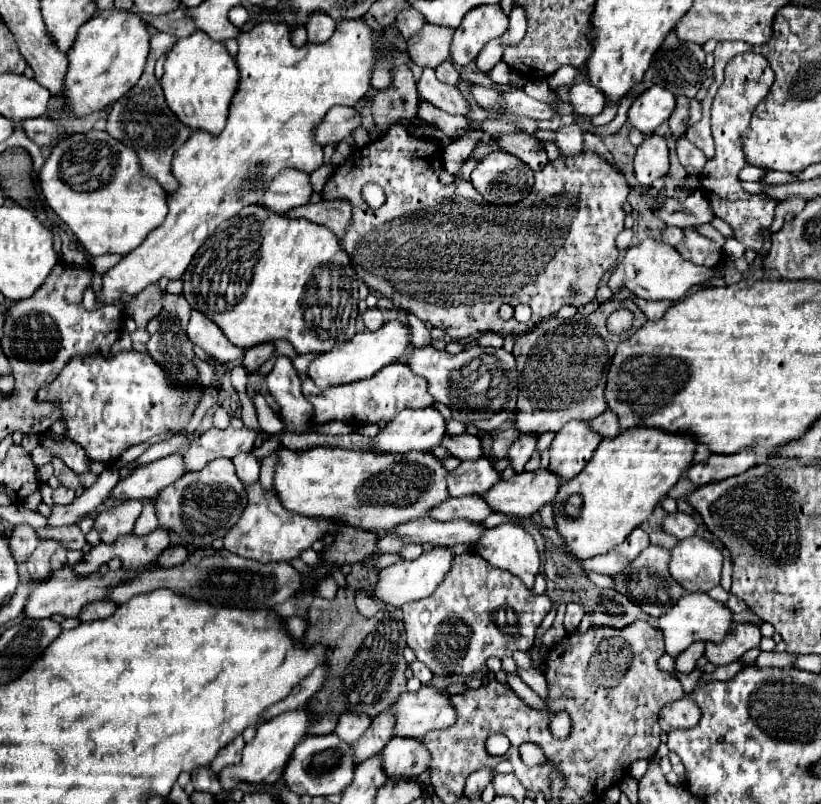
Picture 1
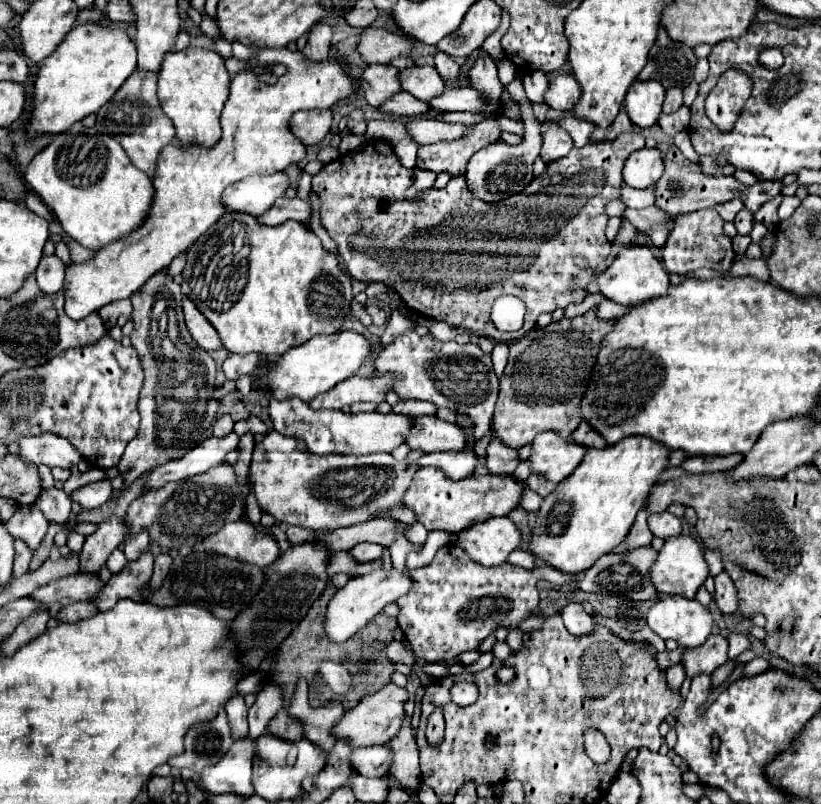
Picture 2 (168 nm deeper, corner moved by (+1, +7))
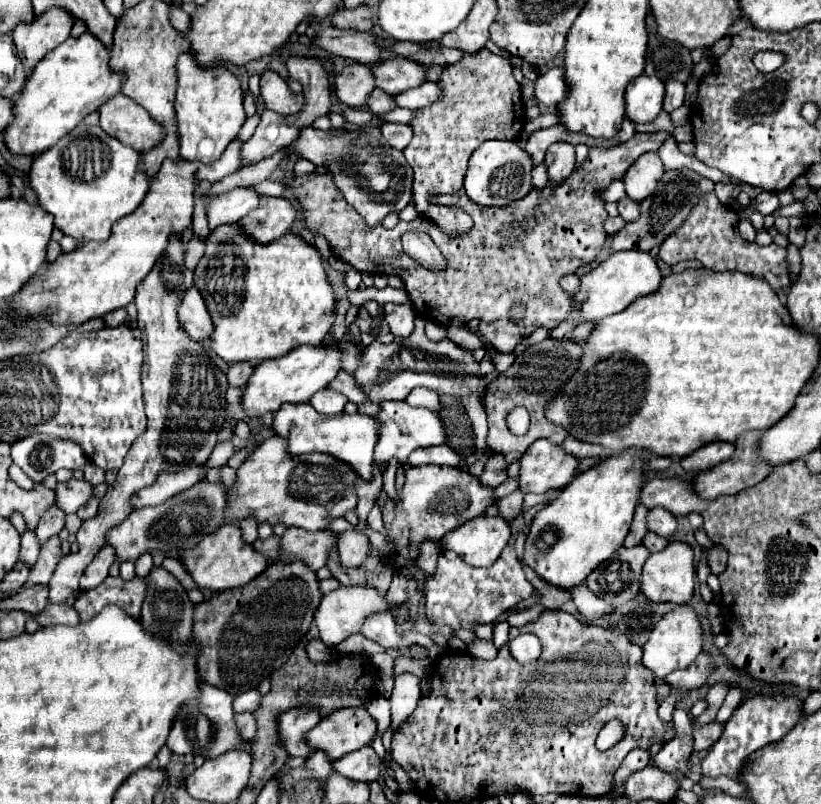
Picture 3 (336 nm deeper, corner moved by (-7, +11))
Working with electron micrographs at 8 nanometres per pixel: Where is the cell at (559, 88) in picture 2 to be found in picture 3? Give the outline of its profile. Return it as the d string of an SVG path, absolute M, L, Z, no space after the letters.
M551 68L539 74L539 78L535 80L535 96L545 106L555 108L559 102L563 102L565 94L567 94L567 84L561 68Z

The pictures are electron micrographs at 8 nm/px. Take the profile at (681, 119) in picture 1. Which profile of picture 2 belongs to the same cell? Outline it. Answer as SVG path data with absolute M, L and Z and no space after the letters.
M679 88L667 90L665 104L663 104L663 112L665 112L665 114L673 114L673 112L677 112L681 106L683 106L683 92L681 92Z

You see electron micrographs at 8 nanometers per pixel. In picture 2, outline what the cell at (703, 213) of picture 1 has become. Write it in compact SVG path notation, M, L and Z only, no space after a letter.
M735 198L735 200L731 200L731 202L723 202L723 204L717 204L717 206L715 206L715 210L719 212L719 216L721 216L725 222L733 222L735 214L737 214L741 208L743 208L743 202L741 202L739 198Z

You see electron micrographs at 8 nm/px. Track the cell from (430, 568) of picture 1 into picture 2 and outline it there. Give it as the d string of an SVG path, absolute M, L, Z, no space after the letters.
M395 566L391 570L377 568L365 576L351 578L329 602L327 616L325 616L325 632L329 640L341 642L341 640L351 638L359 628L363 628L363 624L373 620L373 616L379 614L389 602L395 602L397 598L405 596L413 588L413 584L415 580L411 576L411 570L405 568L399 572Z

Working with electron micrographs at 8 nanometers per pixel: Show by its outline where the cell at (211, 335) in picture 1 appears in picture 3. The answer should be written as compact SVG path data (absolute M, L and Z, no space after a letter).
M193 284L185 290L177 316L179 326L191 340L207 340L207 336L211 336L211 318L207 316L203 298Z

